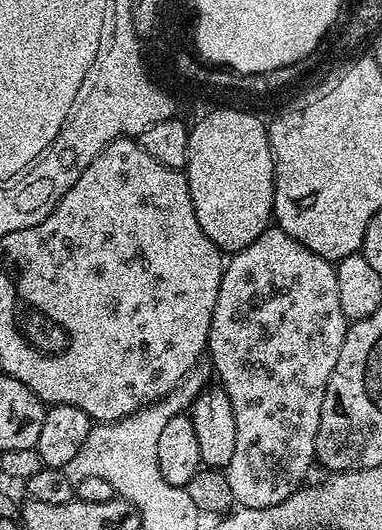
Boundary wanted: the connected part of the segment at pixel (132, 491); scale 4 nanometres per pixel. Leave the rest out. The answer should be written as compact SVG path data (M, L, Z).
M194 370L177 385L175 391L168 392L162 400L148 404L122 420L110 424L94 423L91 434L87 434L87 442L83 442L83 447L79 449L79 454L75 454L71 462L67 462L64 469L67 478L71 478L74 486L83 482L83 478L103 478L111 485L114 494L138 509L142 507L141 500L146 500L149 504L159 503L163 491L159 462L155 454L159 430L163 430L163 426L167 426L171 418L182 415L206 384L201 370Z

